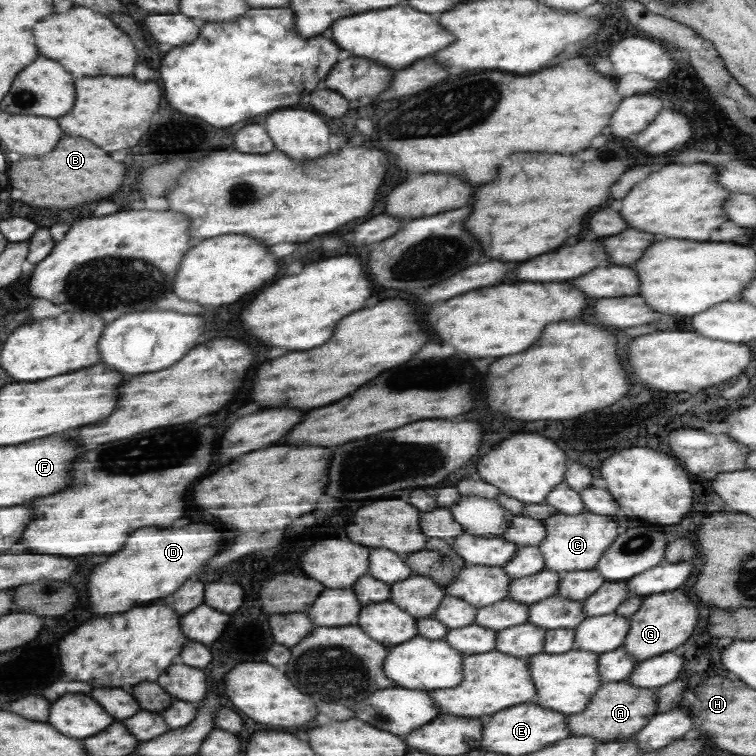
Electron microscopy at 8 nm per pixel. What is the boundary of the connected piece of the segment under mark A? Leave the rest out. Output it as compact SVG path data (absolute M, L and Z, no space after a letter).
M628 680L604 682L584 712L568 715L566 730L570 732L570 737L590 736L602 743L630 739L656 715L656 701L658 696L654 688L636 688Z

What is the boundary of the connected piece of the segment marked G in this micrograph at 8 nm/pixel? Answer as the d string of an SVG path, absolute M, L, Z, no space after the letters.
M683 590L652 594L643 597L640 609L630 617L630 629L621 647L639 663L647 658L678 649L680 644L684 644L690 638L692 630L696 628L696 622L698 622L696 606L690 602L690 598Z

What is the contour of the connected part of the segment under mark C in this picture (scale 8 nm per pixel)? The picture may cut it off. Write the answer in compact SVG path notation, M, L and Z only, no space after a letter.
M588 511L576 516L558 513L556 516L545 518L544 524L546 528L550 528L550 536L546 536L545 542L539 544L540 552L544 556L546 569L558 573L596 568L602 553L608 550L619 535L615 520Z

